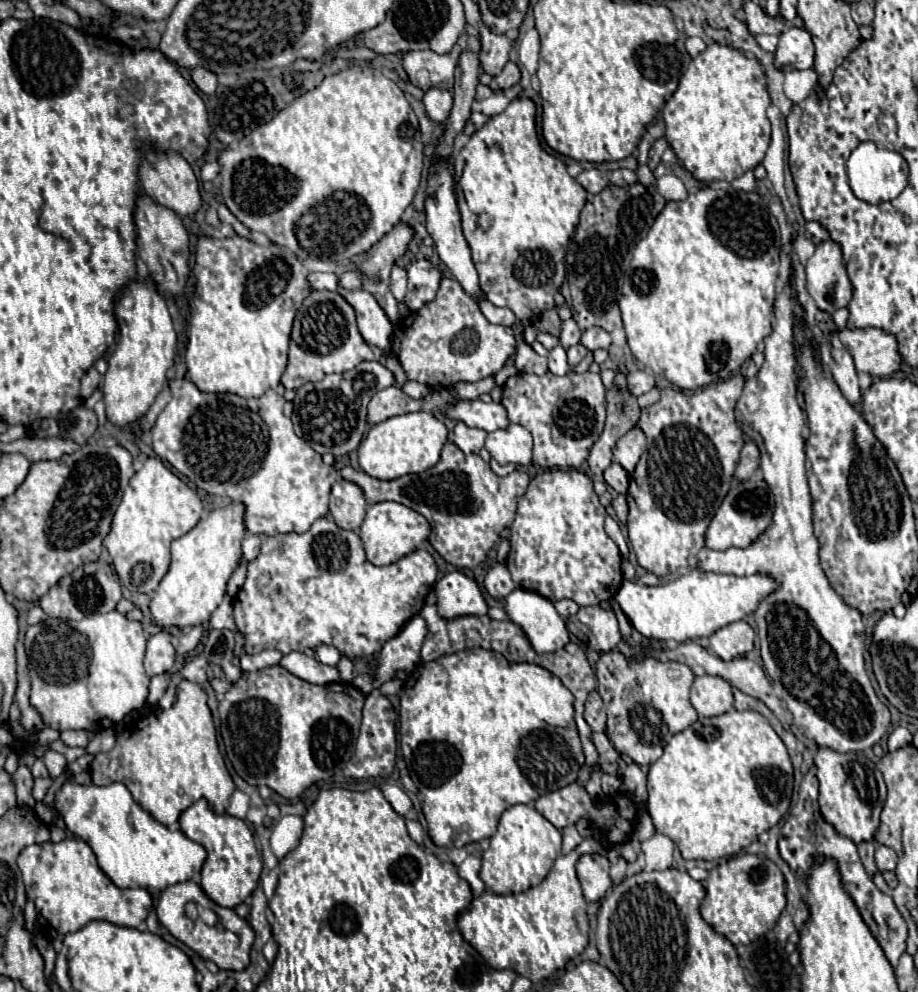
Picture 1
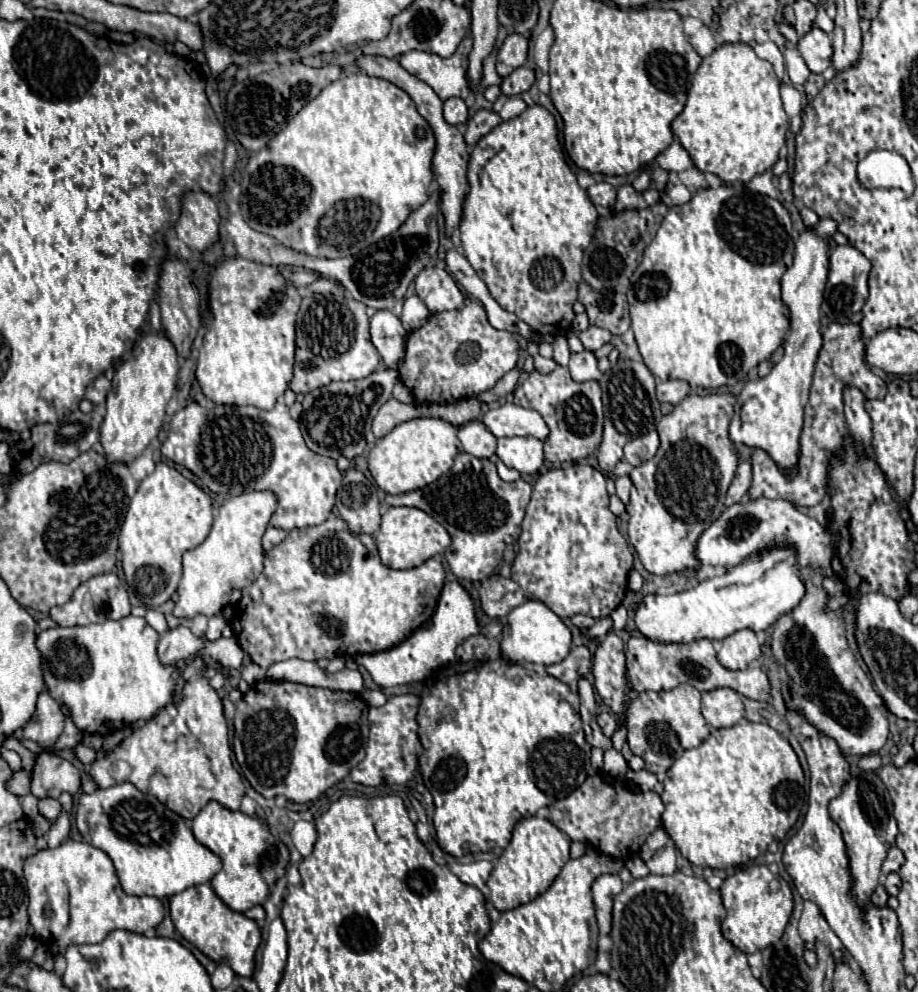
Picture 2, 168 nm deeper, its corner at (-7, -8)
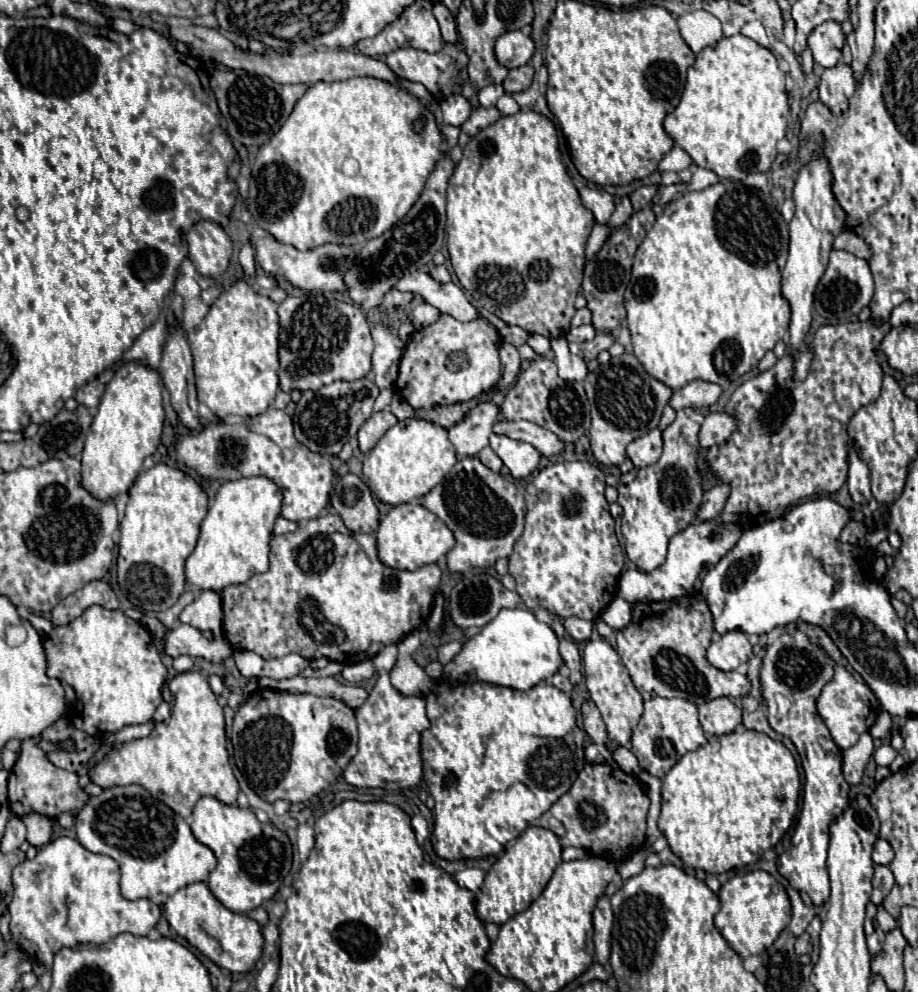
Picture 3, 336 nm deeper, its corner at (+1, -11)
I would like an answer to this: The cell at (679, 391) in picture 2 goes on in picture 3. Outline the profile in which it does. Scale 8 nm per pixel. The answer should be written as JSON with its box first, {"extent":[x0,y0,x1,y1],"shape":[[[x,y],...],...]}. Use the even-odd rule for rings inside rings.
{"extent":[668,380,722,410],"shape":[[[692,380],[686,386],[682,386],[680,390],[674,390],[668,404],[674,410],[682,410],[686,406],[702,408],[702,406],[712,406],[720,394],[722,394],[722,388],[716,384],[704,382],[704,380]]]}

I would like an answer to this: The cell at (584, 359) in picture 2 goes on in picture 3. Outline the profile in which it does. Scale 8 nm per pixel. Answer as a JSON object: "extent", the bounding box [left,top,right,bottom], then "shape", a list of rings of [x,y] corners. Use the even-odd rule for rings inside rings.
{"extent":[550,336,588,382],"shape":[[[564,336],[552,338],[550,344],[552,344],[552,352],[554,352],[554,362],[558,366],[558,376],[568,382],[582,382],[588,374],[586,362],[568,350],[566,338]]]}

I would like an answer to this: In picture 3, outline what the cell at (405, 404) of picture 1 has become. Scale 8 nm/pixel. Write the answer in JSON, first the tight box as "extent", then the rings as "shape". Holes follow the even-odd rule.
{"extent":[358,410,398,454],"shape":[[[380,410],[380,412],[374,412],[364,424],[362,428],[358,430],[358,442],[360,442],[360,450],[366,454],[370,452],[376,442],[384,436],[384,432],[388,428],[392,428],[394,424],[398,422],[398,418],[390,412],[390,410]]]}

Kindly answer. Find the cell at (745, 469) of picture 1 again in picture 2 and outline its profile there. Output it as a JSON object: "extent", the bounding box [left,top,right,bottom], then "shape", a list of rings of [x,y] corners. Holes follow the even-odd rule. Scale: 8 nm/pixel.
{"extent":[726,461,752,507],"shape":[[[744,461],[738,465],[736,475],[734,475],[734,479],[726,491],[726,507],[740,503],[742,497],[746,495],[746,491],[750,489],[750,483],[752,483],[752,465],[748,461]]]}

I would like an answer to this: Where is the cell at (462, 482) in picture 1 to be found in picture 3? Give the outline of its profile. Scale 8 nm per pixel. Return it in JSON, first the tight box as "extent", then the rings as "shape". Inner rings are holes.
{"extent":[420,458,526,574],"shape":[[[478,458],[458,460],[456,466],[444,476],[444,480],[438,486],[434,486],[426,496],[420,498],[420,504],[424,508],[428,508],[432,514],[436,514],[452,530],[452,534],[456,538],[456,546],[446,554],[450,572],[466,574],[472,568],[494,566],[494,562],[498,558],[504,558],[504,556],[512,554],[512,546],[524,530],[524,512],[526,512],[524,494],[516,488],[516,484],[508,482],[500,474],[486,468]]]}

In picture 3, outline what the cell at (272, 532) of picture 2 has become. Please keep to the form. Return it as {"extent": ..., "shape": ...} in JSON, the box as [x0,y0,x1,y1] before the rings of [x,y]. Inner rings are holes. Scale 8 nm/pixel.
{"extent":[274,518,298,536],"shape":[[[278,518],[276,520],[276,524],[274,524],[274,536],[278,536],[278,534],[286,534],[286,532],[294,532],[298,528],[298,524],[296,522],[290,522],[290,520],[286,520],[286,518]]]}

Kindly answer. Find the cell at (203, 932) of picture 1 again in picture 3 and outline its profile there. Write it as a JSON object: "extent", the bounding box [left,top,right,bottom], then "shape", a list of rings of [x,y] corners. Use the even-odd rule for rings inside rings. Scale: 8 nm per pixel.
{"extent":[164,882,264,972],"shape":[[[204,882],[190,884],[172,894],[166,900],[164,910],[170,928],[220,968],[226,968],[230,972],[248,972],[262,954],[264,940],[258,922],[254,922],[246,914],[236,914],[222,906]]]}

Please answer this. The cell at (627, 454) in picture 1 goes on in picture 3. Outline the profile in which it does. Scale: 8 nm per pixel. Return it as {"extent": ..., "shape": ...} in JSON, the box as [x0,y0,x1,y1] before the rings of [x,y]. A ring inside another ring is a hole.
{"extent":[626,430,662,468],"shape":[[[650,430],[646,436],[636,438],[626,448],[626,456],[632,460],[636,468],[646,468],[658,460],[658,454],[662,452],[662,438],[660,430]]]}

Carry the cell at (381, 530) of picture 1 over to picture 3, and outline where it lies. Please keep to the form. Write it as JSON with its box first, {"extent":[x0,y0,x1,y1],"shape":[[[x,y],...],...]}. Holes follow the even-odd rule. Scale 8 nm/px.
{"extent":[376,504,454,570],"shape":[[[400,504],[394,506],[386,516],[380,518],[376,530],[376,548],[378,558],[384,566],[396,570],[416,570],[424,564],[432,564],[454,546],[454,536],[434,514],[430,514],[422,504]]]}

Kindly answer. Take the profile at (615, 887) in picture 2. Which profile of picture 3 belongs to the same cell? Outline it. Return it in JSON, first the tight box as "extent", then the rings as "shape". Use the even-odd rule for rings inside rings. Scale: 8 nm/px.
{"extent":[592,894,612,964],"shape":[[[602,894],[596,902],[592,922],[594,922],[594,946],[596,956],[600,964],[608,962],[610,956],[610,930],[612,930],[612,910],[610,910],[610,898]]]}

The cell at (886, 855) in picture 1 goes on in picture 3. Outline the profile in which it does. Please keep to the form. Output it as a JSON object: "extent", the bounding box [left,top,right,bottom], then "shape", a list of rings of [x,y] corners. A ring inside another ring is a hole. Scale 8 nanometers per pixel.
{"extent":[872,840,894,866],"shape":[[[878,840],[878,842],[874,844],[872,860],[874,860],[874,864],[888,866],[888,864],[894,860],[894,850],[892,850],[892,846],[890,846],[886,840]]]}

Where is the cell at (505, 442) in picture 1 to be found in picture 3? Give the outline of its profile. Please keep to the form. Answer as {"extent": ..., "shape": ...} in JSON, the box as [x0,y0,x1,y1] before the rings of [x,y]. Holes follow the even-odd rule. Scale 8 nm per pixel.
{"extent":[490,436,540,478],"shape":[[[490,436],[490,448],[496,452],[496,456],[504,462],[504,466],[510,470],[512,478],[528,478],[540,464],[540,454],[532,444],[512,440],[508,436]]]}

